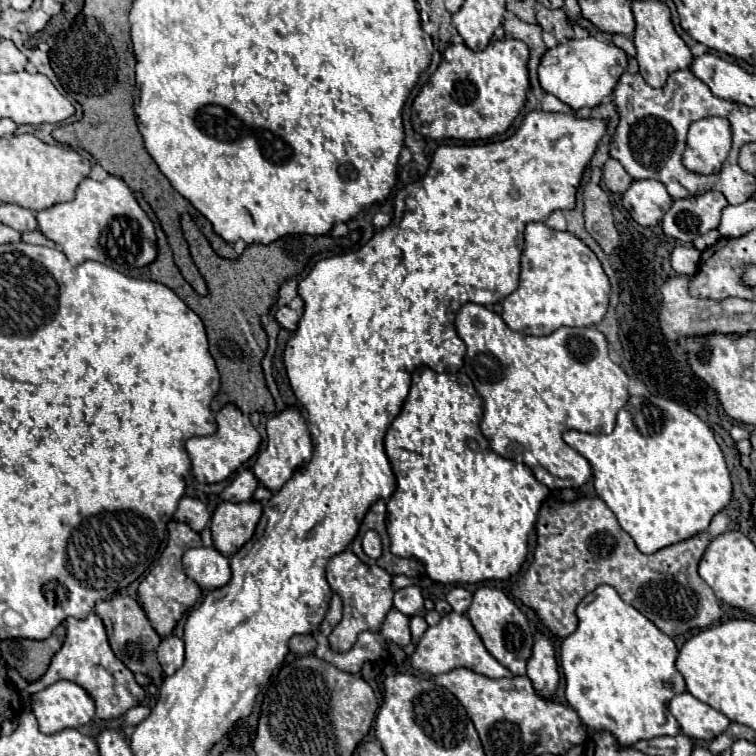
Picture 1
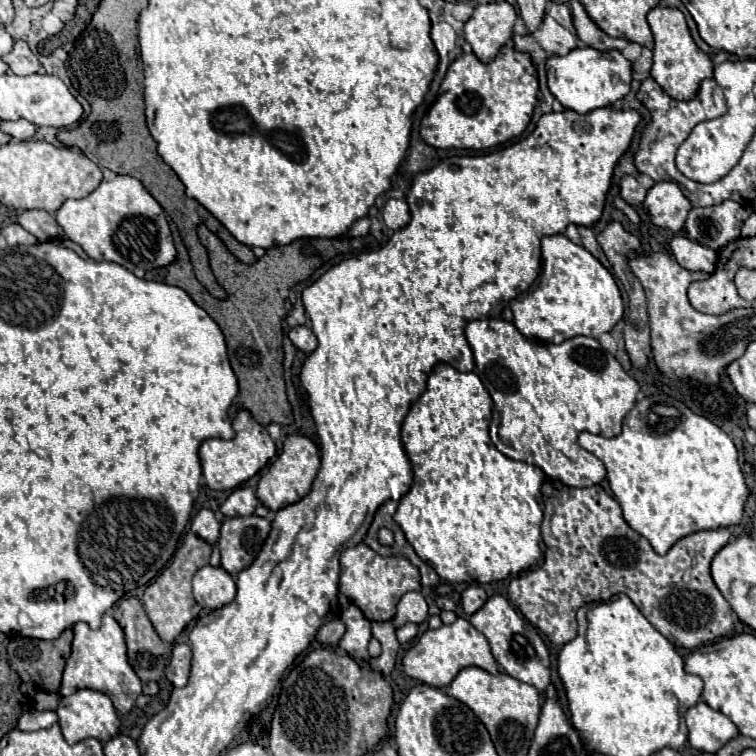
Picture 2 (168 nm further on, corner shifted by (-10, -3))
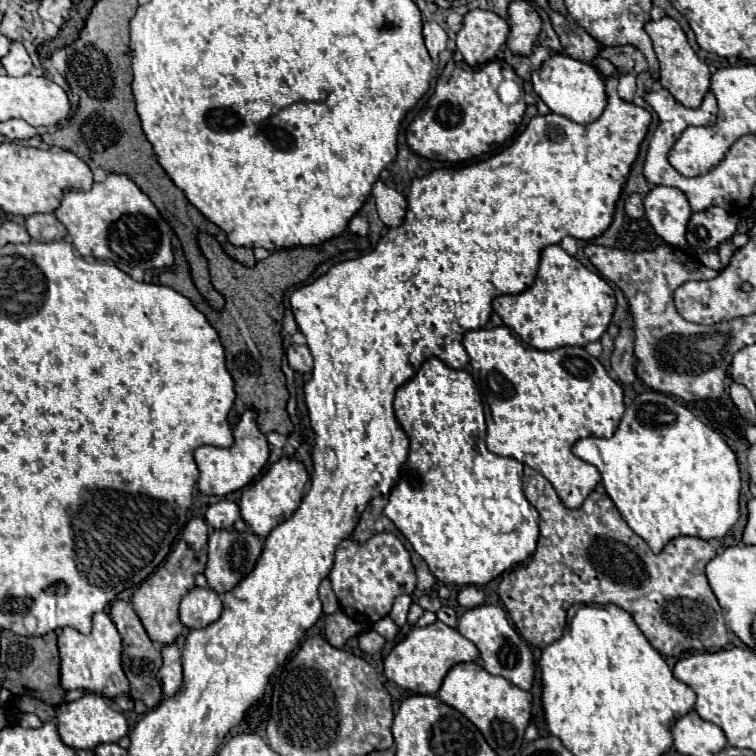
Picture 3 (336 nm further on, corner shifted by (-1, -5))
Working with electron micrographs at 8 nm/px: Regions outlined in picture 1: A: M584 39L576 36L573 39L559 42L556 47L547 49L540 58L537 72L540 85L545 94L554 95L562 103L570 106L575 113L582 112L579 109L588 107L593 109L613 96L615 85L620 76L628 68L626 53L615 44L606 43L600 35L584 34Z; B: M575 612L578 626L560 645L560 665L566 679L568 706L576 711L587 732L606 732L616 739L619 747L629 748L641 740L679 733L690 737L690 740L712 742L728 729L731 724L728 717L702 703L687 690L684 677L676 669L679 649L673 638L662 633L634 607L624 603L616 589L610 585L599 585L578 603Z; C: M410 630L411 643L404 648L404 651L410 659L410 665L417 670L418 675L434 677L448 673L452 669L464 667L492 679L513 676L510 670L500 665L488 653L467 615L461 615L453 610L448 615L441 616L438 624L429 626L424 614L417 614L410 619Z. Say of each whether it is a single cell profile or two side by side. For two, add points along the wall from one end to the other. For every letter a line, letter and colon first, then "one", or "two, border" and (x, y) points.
A: one
B: two, border (686, 690), (676, 694), (668, 703), (669, 710), (679, 725), (681, 732)
C: two, border (429, 626), (419, 637), (413, 651), (408, 656)

